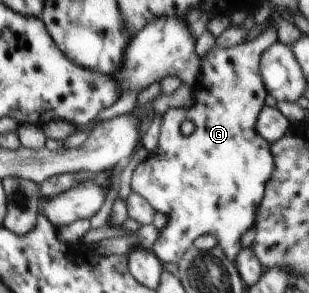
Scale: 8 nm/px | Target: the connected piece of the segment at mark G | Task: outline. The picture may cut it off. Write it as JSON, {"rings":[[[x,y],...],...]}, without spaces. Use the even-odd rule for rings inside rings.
{"rings":[[[273,33],[254,40],[240,42],[233,48],[213,47],[201,58],[202,73],[192,86],[194,105],[188,109],[172,108],[162,116],[158,147],[149,152],[132,175],[132,190],[144,197],[155,211],[164,213],[166,225],[160,230],[152,252],[161,263],[178,263],[194,241],[203,235],[213,235],[226,257],[236,263],[236,255],[244,249],[241,239],[256,223],[258,211],[268,179],[274,173],[275,162],[270,143],[256,133],[256,120],[262,108],[266,106],[267,89],[264,87],[259,70],[261,55],[273,43],[278,42]],[[184,121],[194,123],[194,131],[184,136],[180,131]]]}

